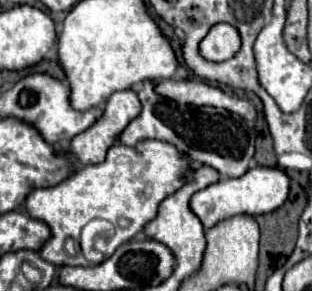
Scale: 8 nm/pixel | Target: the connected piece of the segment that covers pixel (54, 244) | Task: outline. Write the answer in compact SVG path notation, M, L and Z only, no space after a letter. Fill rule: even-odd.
M116 141L102 163L78 167L68 179L54 187L34 189L26 197L26 211L32 219L44 221L50 227L50 239L40 249L40 257L48 263L62 267L62 265L90 265L90 261L84 259L82 253L76 257L70 257L64 249L66 239L80 237L82 227L92 219L106 219L114 225L114 235L98 243L98 251L104 253L104 257L110 257L122 243L130 241L136 233L144 229L148 221L156 217L156 209L164 197L174 193L174 189L182 187L184 175L190 169L188 157L178 153L174 145L164 141L140 141L134 147L122 145ZM118 219L128 219L128 227L120 227Z

